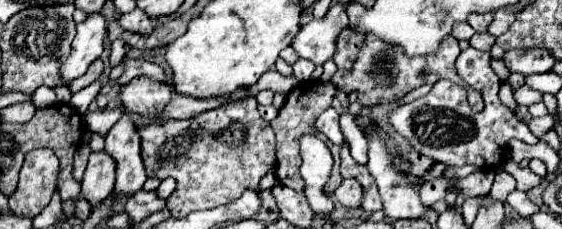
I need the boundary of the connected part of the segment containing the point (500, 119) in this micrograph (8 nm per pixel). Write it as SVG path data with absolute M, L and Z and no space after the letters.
M468 46L458 56L455 67L465 83L482 94L484 110L480 114L474 114L466 102L466 90L446 80L436 82L426 96L409 104L396 106L388 114L390 124L400 136L404 136L410 142L410 146L416 152L444 164L476 164L482 168L492 168L504 156L504 148L510 138L520 138L528 144L538 142L536 136L532 136L530 128L500 102L500 78L490 68L488 52L480 52Z

